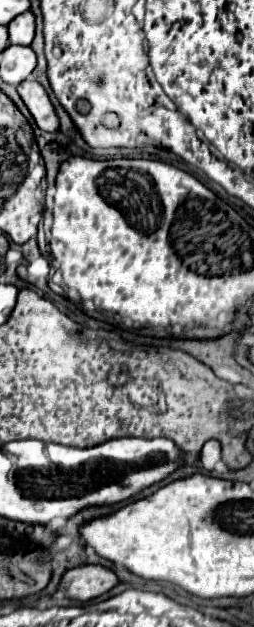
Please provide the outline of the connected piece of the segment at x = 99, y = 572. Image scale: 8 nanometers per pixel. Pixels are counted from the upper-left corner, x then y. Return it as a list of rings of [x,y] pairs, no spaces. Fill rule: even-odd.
[[[80,565],[66,571],[60,579],[58,591],[74,601],[90,601],[106,593],[118,583],[118,577],[102,565]]]

